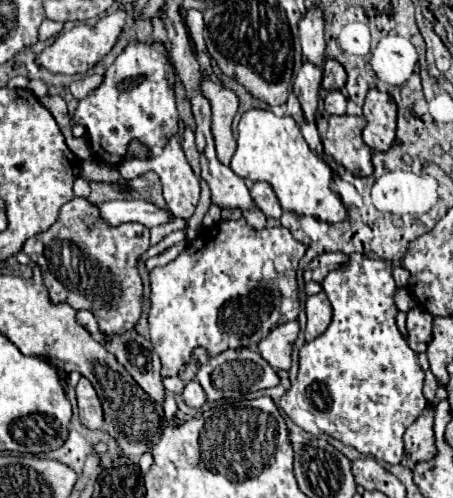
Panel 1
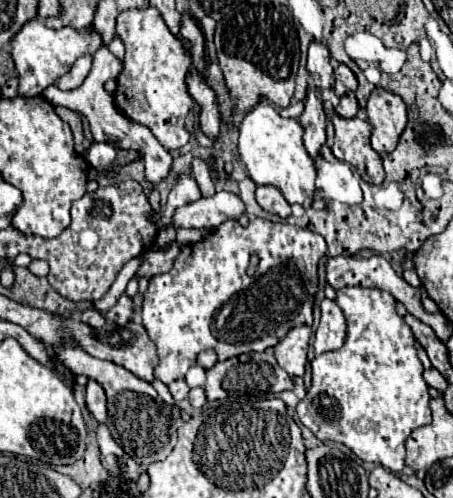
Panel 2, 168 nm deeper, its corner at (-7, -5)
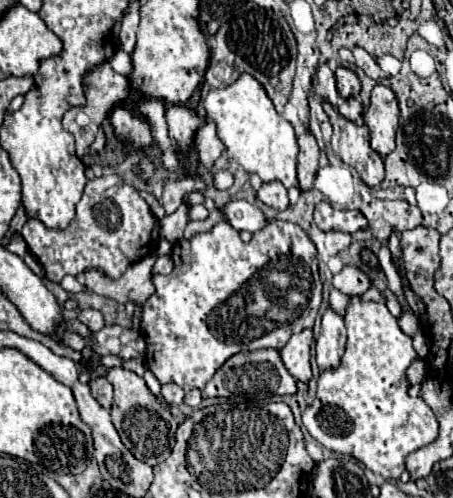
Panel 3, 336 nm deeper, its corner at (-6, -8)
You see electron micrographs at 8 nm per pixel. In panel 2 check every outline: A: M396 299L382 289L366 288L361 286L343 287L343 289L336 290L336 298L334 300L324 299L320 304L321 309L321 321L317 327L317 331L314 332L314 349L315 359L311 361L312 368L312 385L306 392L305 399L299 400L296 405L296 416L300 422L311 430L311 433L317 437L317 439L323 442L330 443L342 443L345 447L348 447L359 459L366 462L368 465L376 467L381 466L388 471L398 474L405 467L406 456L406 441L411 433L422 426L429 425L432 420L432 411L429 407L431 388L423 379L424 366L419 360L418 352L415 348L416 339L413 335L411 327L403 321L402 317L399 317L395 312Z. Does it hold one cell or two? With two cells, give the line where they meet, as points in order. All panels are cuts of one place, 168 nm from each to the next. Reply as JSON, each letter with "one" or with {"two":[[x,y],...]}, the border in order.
{"A":{"two":[[334,300],[345,320],[345,340],[338,349],[328,350],[316,355]]}}

